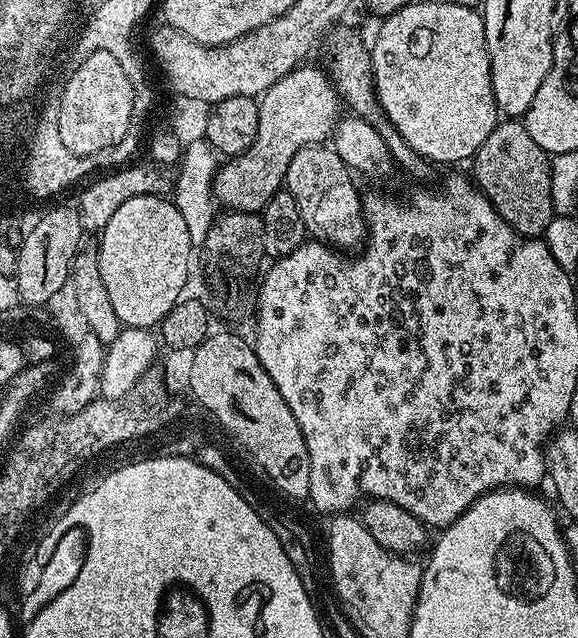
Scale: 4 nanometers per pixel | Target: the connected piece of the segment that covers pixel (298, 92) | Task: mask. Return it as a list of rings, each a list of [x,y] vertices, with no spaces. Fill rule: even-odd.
[[[312,64],[295,67],[277,84],[270,86],[258,99],[259,115],[257,116],[257,136],[245,152],[228,157],[227,162],[215,172],[214,201],[224,211],[236,210],[259,214],[264,210],[275,193],[284,189],[284,178],[291,159],[303,147],[324,143],[333,133],[341,111],[341,99],[333,83],[327,77],[327,71]]]

